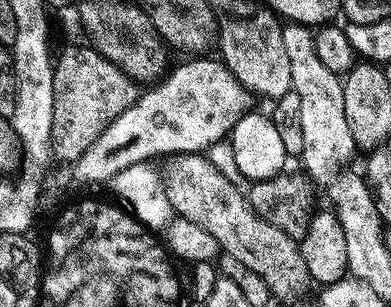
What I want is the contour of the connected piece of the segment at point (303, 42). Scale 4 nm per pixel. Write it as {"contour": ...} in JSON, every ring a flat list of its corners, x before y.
{"contour":[[287,23,283,25,283,38,285,39,285,51,289,55,289,75,293,92,301,99,301,128,305,139,317,137,331,137,333,145,337,141,337,135,341,135,339,147,333,147,333,153,345,153,345,95,340,74,329,71,325,63,317,56,315,39,312,30,306,25]]}

